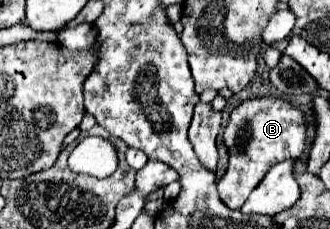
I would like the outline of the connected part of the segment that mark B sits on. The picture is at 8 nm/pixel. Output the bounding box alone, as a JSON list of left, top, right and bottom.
[217,96,305,210]

